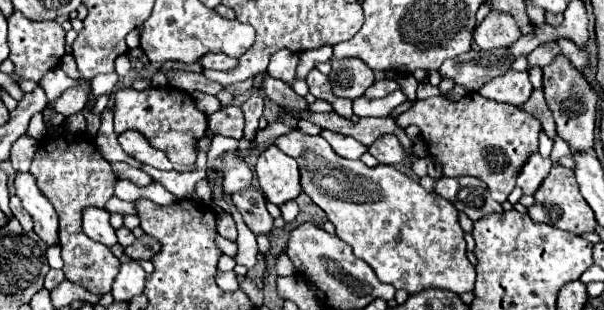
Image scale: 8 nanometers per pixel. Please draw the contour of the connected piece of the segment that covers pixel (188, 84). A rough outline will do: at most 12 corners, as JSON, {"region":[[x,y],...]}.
{"region":[[175,72],[171,84],[185,92],[219,94],[223,86],[203,74]]}

